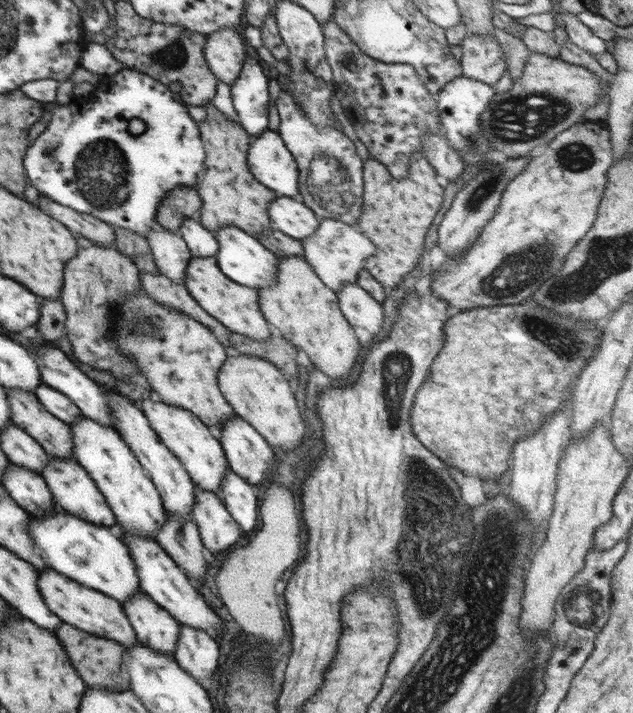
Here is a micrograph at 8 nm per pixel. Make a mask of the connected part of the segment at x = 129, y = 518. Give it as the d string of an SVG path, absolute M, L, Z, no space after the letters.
M82 415L76 422L69 423L69 426L72 433L73 458L94 480L124 533L154 539L166 520L166 510L152 479L138 462L132 449L112 427L101 425L87 416Z

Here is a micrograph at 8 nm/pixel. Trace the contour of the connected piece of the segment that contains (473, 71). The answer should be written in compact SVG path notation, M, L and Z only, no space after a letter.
M467 33L459 59L462 75L494 86L506 69L503 50L494 35Z

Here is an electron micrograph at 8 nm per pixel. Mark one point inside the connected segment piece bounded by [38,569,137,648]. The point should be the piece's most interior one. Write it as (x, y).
(89, 610)

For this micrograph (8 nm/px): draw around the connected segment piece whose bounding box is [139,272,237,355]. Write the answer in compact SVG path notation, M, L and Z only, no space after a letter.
M142 272L139 274L142 281L142 289L146 294L156 302L179 310L187 314L190 318L196 319L202 325L207 326L218 338L220 344L226 348L228 355L237 354L232 350L229 341L229 331L227 328L213 316L210 316L197 302L190 296L185 286L178 286L172 280L164 277L164 274L148 274Z

